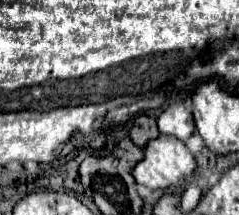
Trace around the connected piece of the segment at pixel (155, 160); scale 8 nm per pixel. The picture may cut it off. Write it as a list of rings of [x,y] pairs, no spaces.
[[[161,134],[143,146],[143,158],[131,168],[137,184],[151,190],[167,190],[181,184],[195,168],[195,158],[175,136]]]

